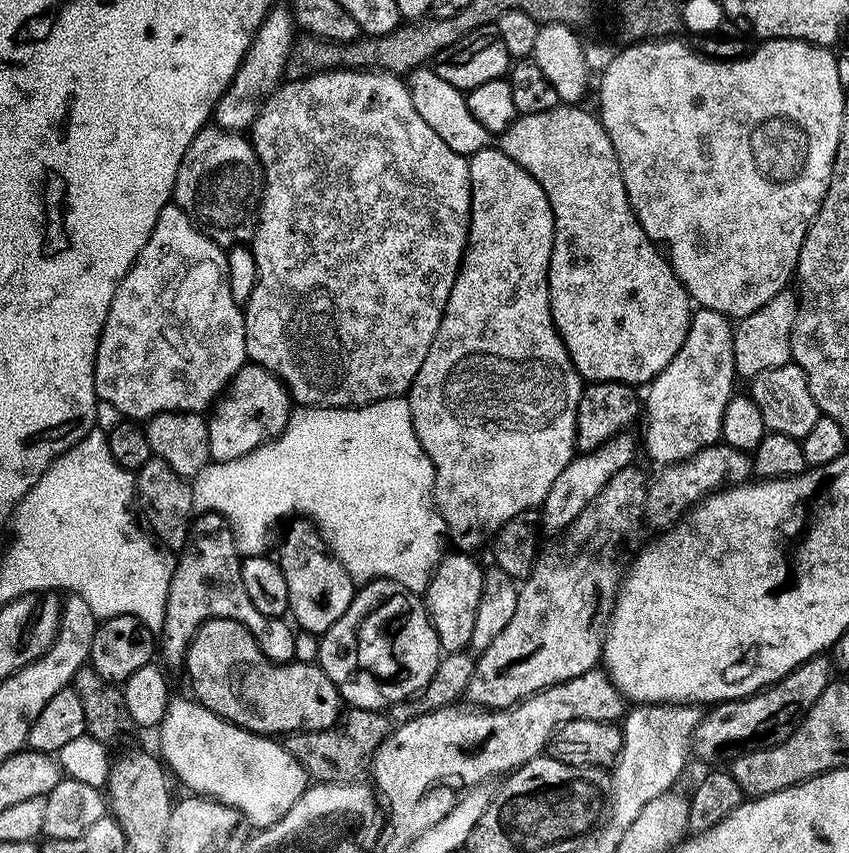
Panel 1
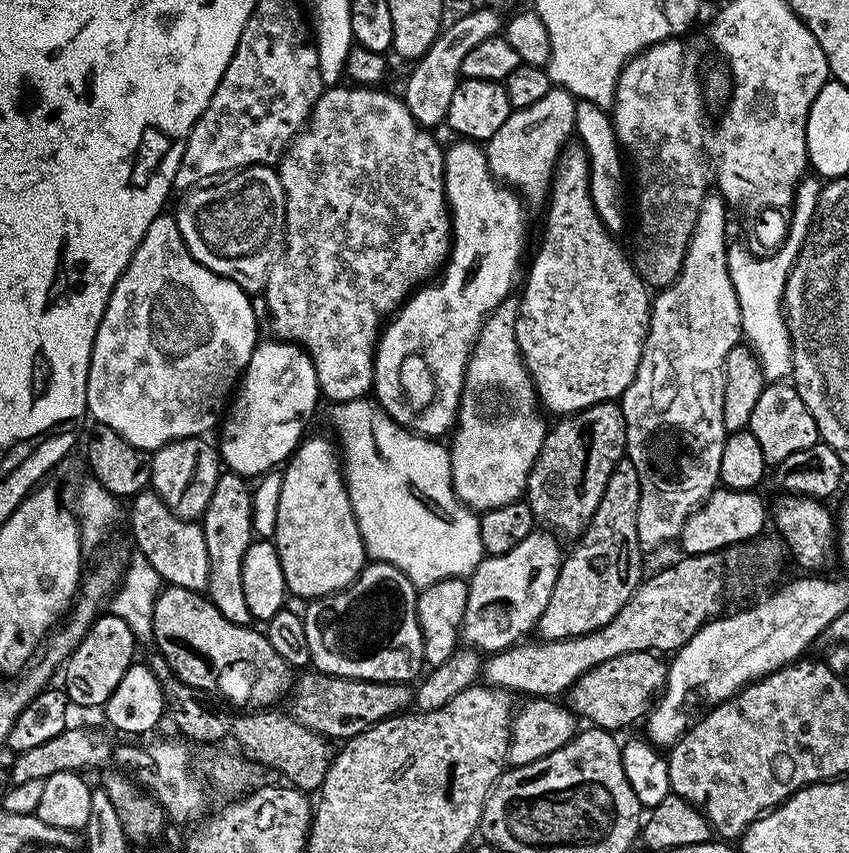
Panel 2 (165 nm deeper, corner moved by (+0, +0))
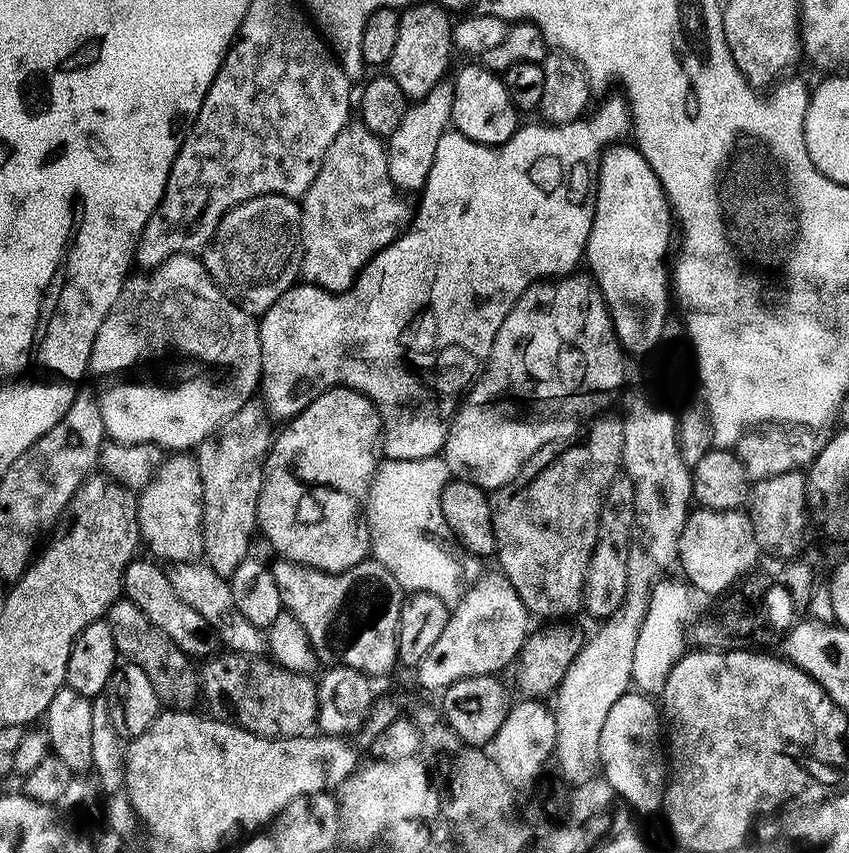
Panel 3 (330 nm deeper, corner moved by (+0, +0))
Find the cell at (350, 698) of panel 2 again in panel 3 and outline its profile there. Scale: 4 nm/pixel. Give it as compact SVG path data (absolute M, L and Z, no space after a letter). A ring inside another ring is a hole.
M219 654L203 661L204 669L199 669L200 696L208 703L207 711L217 720L227 720L237 724L242 730L250 730L259 736L270 738L290 738L311 733L314 728L314 717L318 712L316 689L318 687L311 675L303 672L291 672L281 668L271 659L251 660L248 654Z

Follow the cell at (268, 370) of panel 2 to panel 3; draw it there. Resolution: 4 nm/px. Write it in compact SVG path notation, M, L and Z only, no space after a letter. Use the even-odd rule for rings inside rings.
M616 94L609 100L604 100L600 104L600 109L591 116L585 115L583 118L574 121L573 124L550 124L547 122L539 122L540 124L528 124L525 126L517 127L516 132L506 143L499 146L491 144L479 144L470 138L466 138L461 132L455 130L445 131L440 141L438 142L437 149L434 150L433 165L430 166L429 176L425 180L424 187L419 193L420 205L415 205L414 215L408 222L408 227L396 237L391 240L387 246L380 252L375 252L370 258L370 262L364 265L364 269L356 276L355 282L348 287L345 292L327 292L325 288L318 288L315 284L307 282L297 283L295 286L288 288L286 294L282 294L282 298L278 298L278 302L274 302L274 306L266 309L258 320L258 327L260 329L260 380L258 383L259 395L264 395L262 399L263 407L266 409L267 415L273 421L280 420L279 422L287 422L296 416L302 410L306 410L306 406L310 406L310 402L314 402L314 398L318 398L323 392L328 392L331 388L353 388L356 392L361 392L369 402L378 410L380 415L380 427L382 429L382 452L388 460L425 460L431 456L440 456L445 451L448 443L448 429L452 427L452 417L456 415L456 409L462 403L462 397L467 393L468 389L472 387L477 376L480 375L480 370L483 368L484 363L488 360L490 350L494 346L494 338L498 334L498 326L502 326L502 322L506 318L506 314L510 314L510 310L514 306L514 302L518 302L521 294L528 289L532 284L538 280L546 280L549 278L559 278L567 276L573 271L572 268L576 263L581 263L584 260L584 247L588 245L590 238L590 226L594 218L594 206L596 205L594 199L594 181L596 179L596 172L600 169L600 158L602 153L609 146L615 145L624 135L628 136L630 132L630 113L628 111L628 102L624 99L623 95Z

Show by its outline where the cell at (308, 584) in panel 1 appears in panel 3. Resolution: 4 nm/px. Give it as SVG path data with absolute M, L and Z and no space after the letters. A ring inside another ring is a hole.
M331 388L323 392L306 410L302 410L291 420L283 425L284 428L275 437L270 453L270 463L267 465L268 483L264 485L264 499L262 501L262 532L268 535L272 548L285 560L293 560L295 564L301 564L307 568L317 568L323 572L345 572L350 566L369 559L372 546L372 533L370 520L366 515L366 505L374 492L374 485L378 480L378 473L382 468L382 429L380 427L380 415L375 406L353 388Z

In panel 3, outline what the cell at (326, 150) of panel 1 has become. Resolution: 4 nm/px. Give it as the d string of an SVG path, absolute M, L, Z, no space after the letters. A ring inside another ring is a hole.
M350 122L334 138L330 150L326 150L322 166L300 204L300 243L302 259L300 261L300 276L309 284L325 288L327 292L345 292L356 280L356 276L370 262L375 252L380 252L391 241L395 240L405 228L414 212L403 200L403 195L394 191L388 173L380 170L377 176L369 180L356 180L368 168L368 160L372 164L381 163L385 155L385 145L381 137L373 135L369 128L359 122Z

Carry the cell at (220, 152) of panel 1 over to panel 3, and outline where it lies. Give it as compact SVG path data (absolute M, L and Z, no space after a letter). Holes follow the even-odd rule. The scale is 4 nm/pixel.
M268 194L266 196L255 196L246 202L242 202L238 206L234 206L224 215L218 222L216 233L212 235L212 241L208 243L207 248L202 253L204 268L211 274L213 280L220 289L224 291L224 295L230 300L235 300L245 312L249 314L262 314L270 306L274 306L274 302L278 302L278 298L282 298L282 294L286 294L288 288L293 287L297 283L300 276L300 261L302 259L302 245L300 243L300 204L295 200L290 200L285 196L275 196Z

